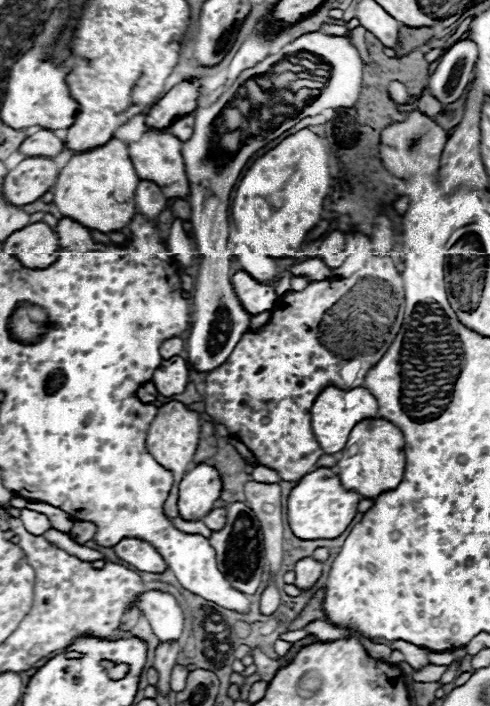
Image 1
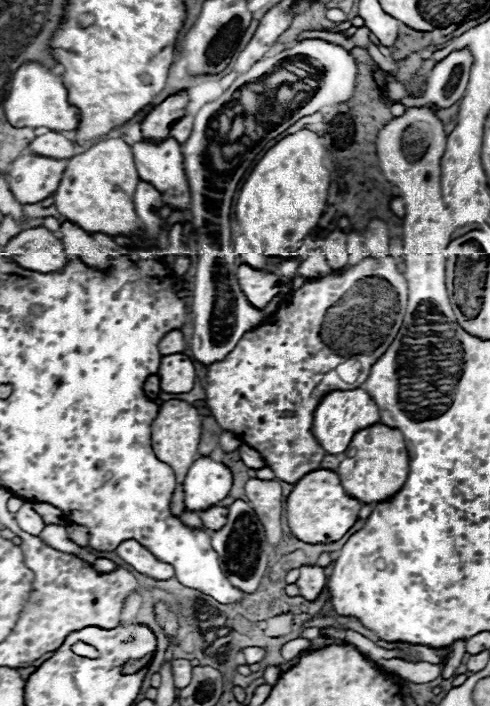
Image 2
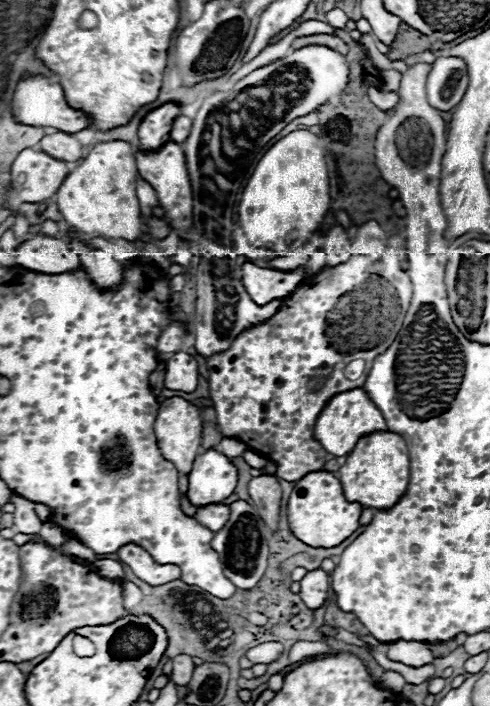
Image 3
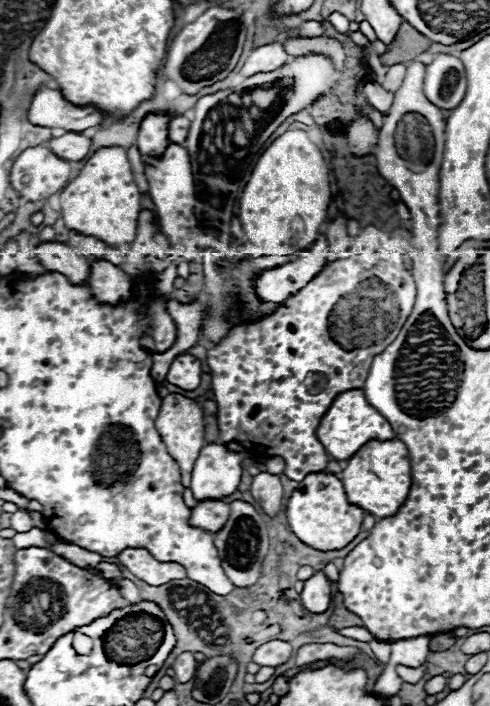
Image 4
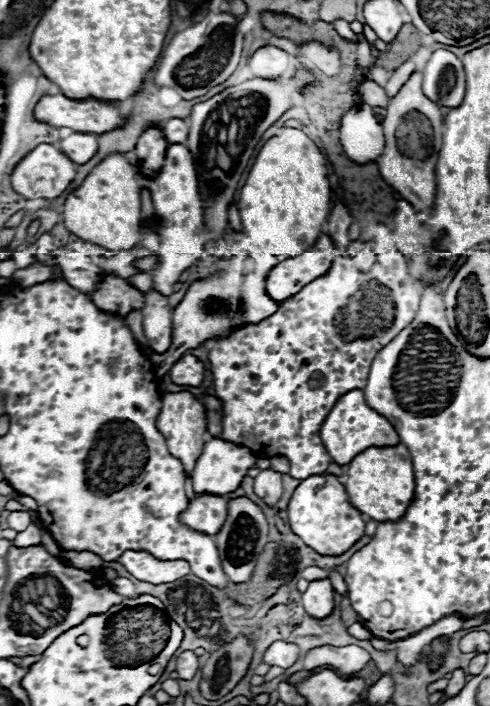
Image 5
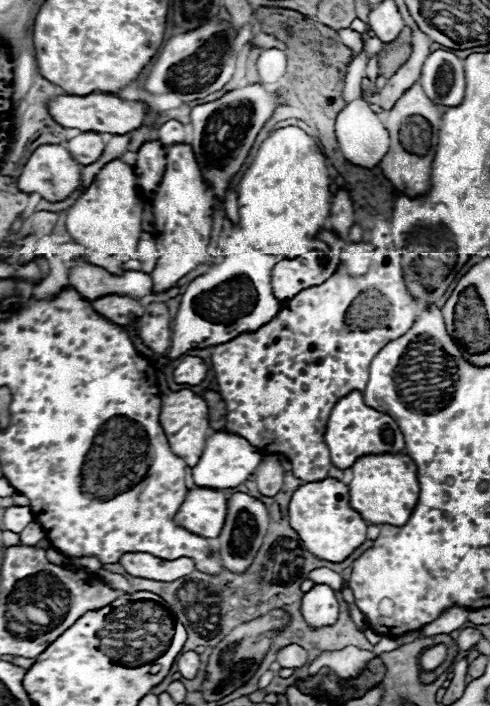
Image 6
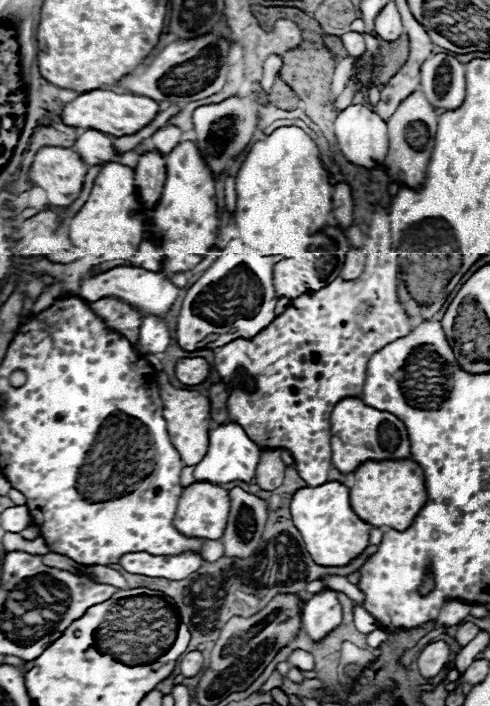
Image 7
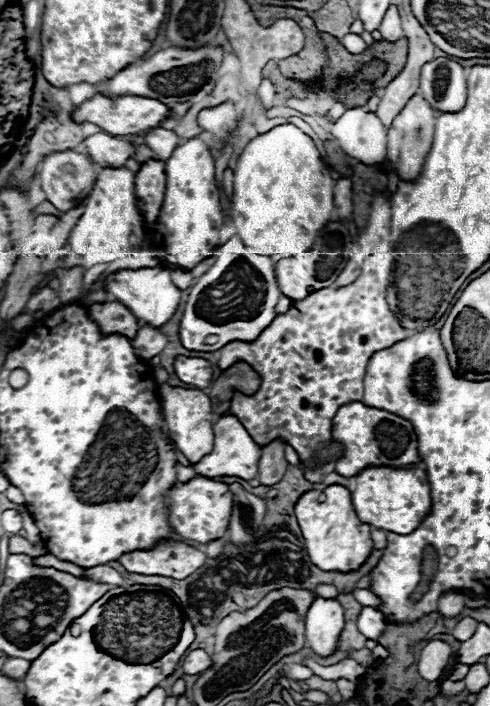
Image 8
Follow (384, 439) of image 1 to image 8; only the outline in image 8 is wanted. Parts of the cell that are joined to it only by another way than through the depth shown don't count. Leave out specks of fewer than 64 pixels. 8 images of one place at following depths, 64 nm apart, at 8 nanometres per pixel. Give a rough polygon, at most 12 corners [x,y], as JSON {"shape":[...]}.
{"shape":[[422,464],[356,476],[358,518],[410,534],[430,514]]}

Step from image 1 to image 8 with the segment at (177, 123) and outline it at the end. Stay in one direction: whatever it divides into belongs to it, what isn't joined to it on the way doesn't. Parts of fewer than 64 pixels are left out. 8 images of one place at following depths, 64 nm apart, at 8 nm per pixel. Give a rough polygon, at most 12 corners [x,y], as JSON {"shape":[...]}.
{"shape":[[166,128],[146,132],[146,144],[158,160],[168,160],[178,136]]}

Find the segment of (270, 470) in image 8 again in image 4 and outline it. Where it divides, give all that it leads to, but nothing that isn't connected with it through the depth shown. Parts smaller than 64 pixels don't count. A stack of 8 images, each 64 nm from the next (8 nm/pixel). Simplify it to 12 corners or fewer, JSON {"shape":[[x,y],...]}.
{"shape":[[260,472],[250,492],[268,516],[278,512],[282,482]]}

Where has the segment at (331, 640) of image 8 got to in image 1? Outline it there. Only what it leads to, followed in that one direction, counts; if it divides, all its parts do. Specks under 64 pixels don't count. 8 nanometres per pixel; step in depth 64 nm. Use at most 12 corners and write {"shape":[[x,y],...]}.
{"shape":[[296,562],[294,584],[310,590],[322,576],[322,562]]}

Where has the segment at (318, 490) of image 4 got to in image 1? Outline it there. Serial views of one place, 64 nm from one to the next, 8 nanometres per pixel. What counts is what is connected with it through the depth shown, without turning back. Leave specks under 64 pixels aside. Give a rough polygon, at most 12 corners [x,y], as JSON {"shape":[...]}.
{"shape":[[318,468],[288,496],[288,524],[300,540],[338,538],[360,496]]}

